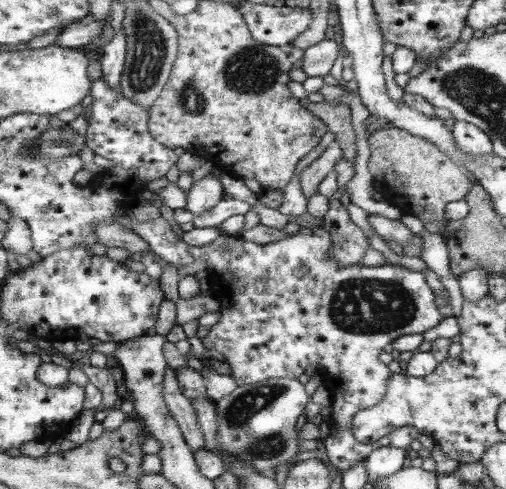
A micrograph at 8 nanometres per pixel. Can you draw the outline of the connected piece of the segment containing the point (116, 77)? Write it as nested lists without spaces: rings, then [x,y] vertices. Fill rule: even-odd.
[[[122,28],[118,33],[115,32],[112,40],[103,47],[102,58],[100,58],[104,75],[103,80],[114,91],[119,91],[120,76],[124,71],[127,54],[126,41],[126,35]]]

